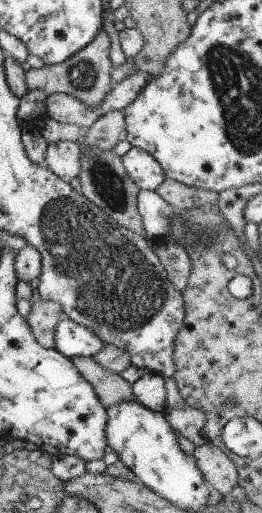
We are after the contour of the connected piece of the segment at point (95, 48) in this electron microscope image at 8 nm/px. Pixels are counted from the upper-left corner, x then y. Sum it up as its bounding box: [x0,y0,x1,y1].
[24,27,111,107]

